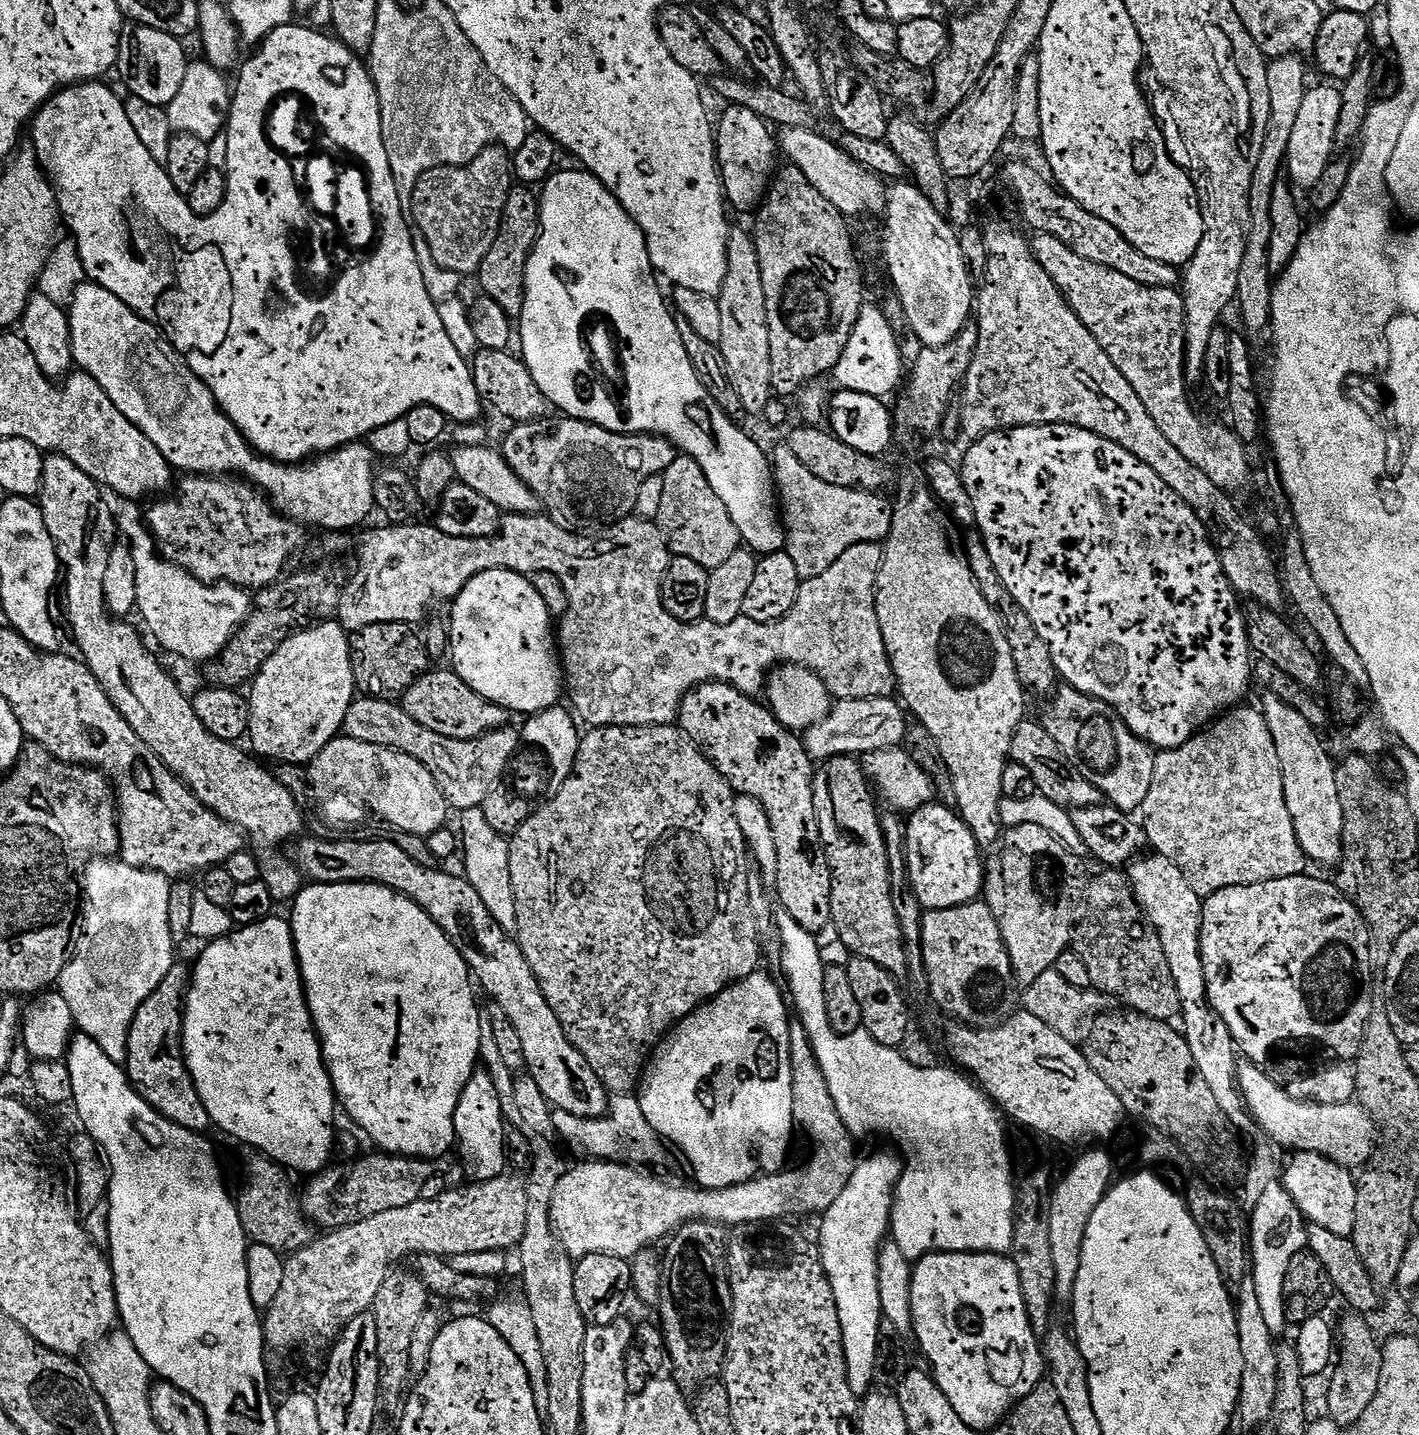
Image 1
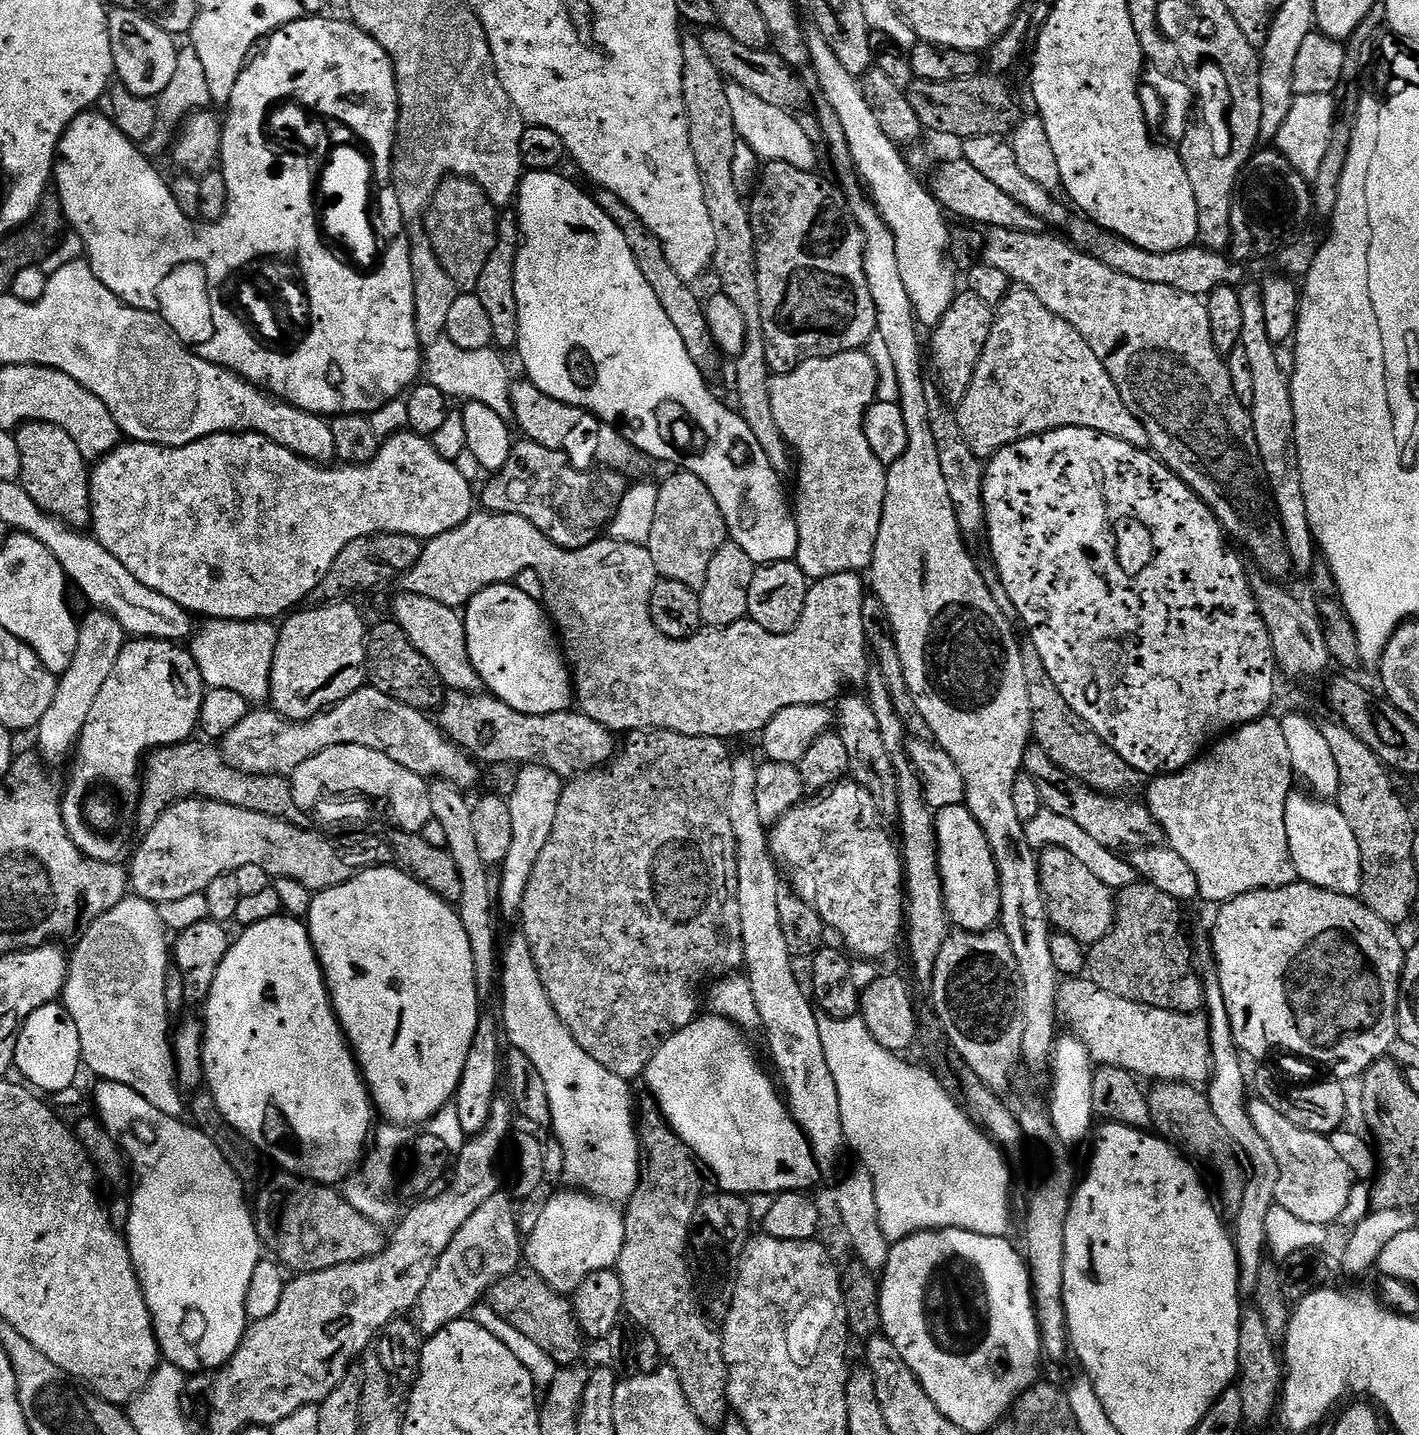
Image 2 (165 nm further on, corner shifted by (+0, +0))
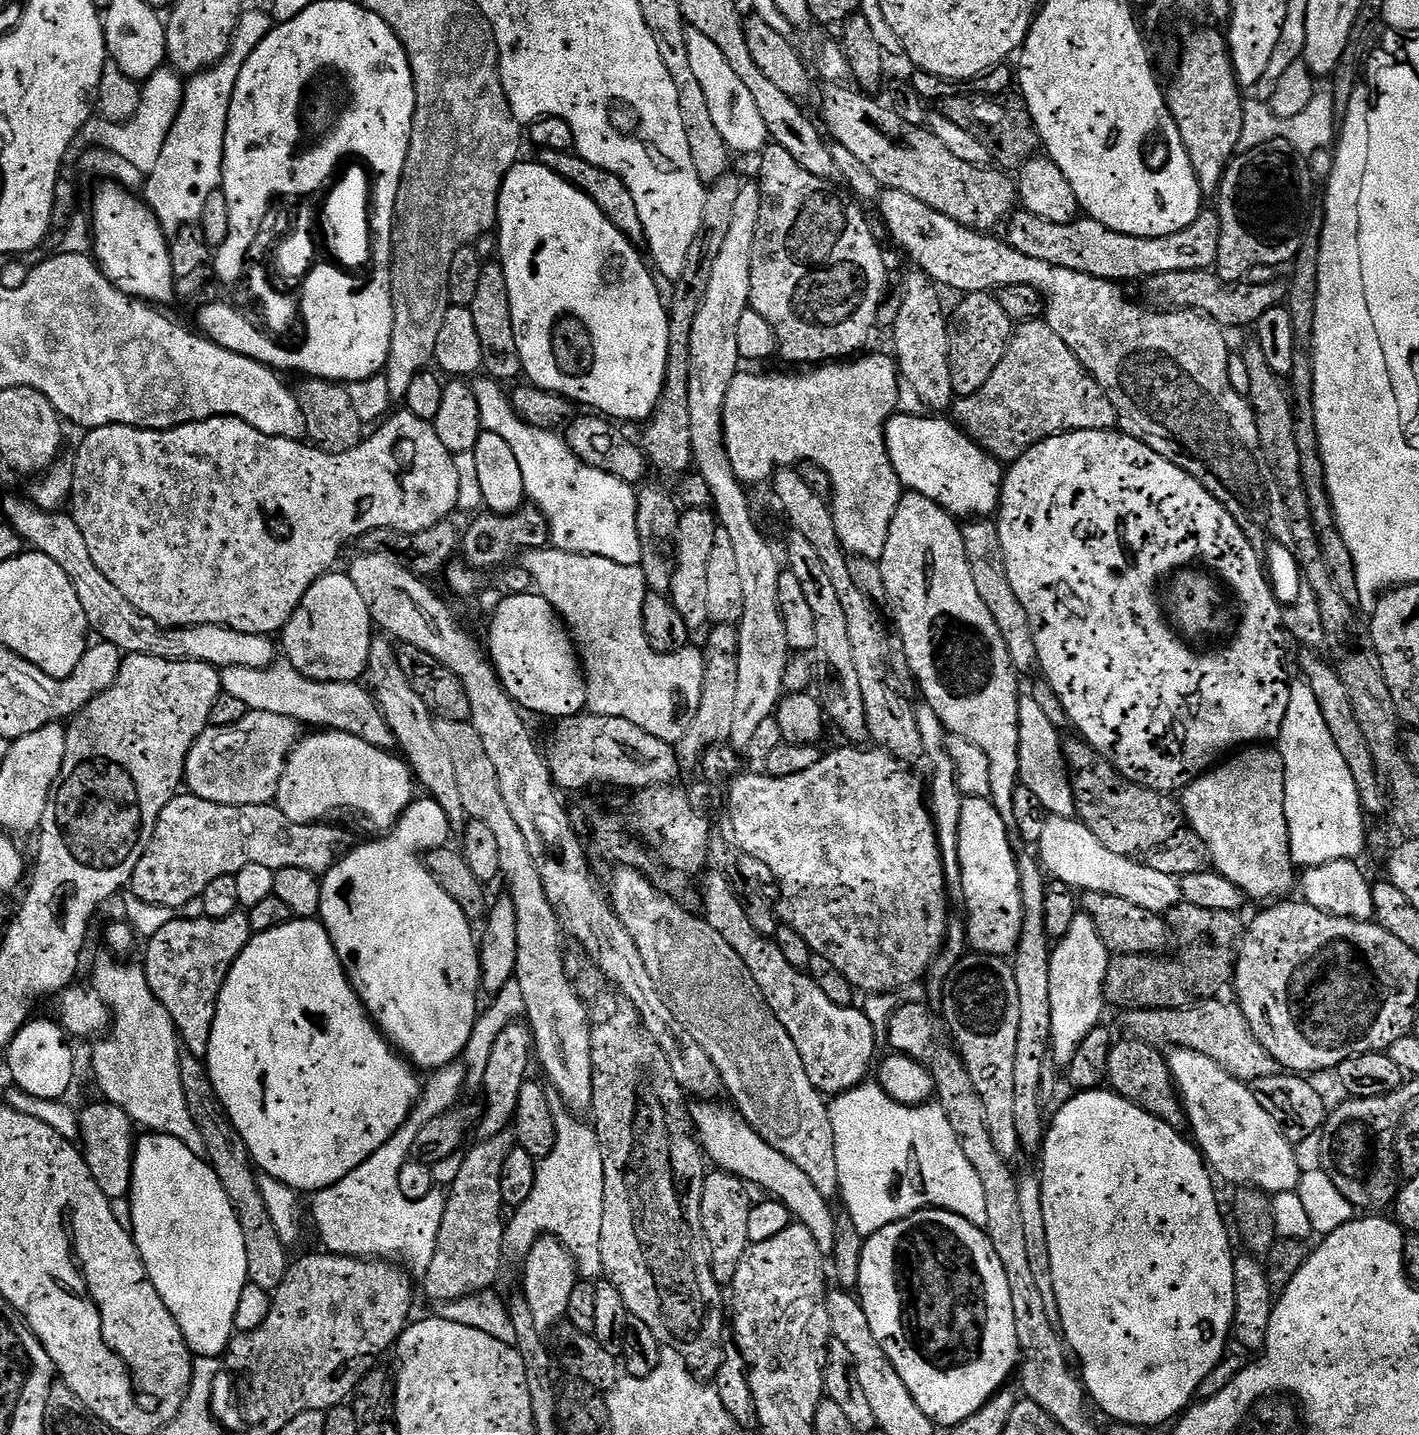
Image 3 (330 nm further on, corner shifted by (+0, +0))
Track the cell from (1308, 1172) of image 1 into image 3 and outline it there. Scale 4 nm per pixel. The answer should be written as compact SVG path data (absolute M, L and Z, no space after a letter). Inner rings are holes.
M1189 1048L1171 1049L1167 1058L1172 1081L1176 1083L1176 1091L1180 1093L1187 1127L1192 1127L1194 1143L1209 1169L1219 1179L1221 1176L1222 1179L1229 1180L1232 1186L1251 1186L1269 1194L1296 1192L1302 1173L1302 1165L1296 1157L1297 1149L1291 1140L1284 1137L1274 1118L1270 1118L1270 1114L1266 1114L1262 1106L1258 1106L1258 1098L1254 1098L1251 1087L1245 1081L1235 1080L1225 1068L1214 1062L1214 1058L1206 1058L1206 1054L1198 1054Z

